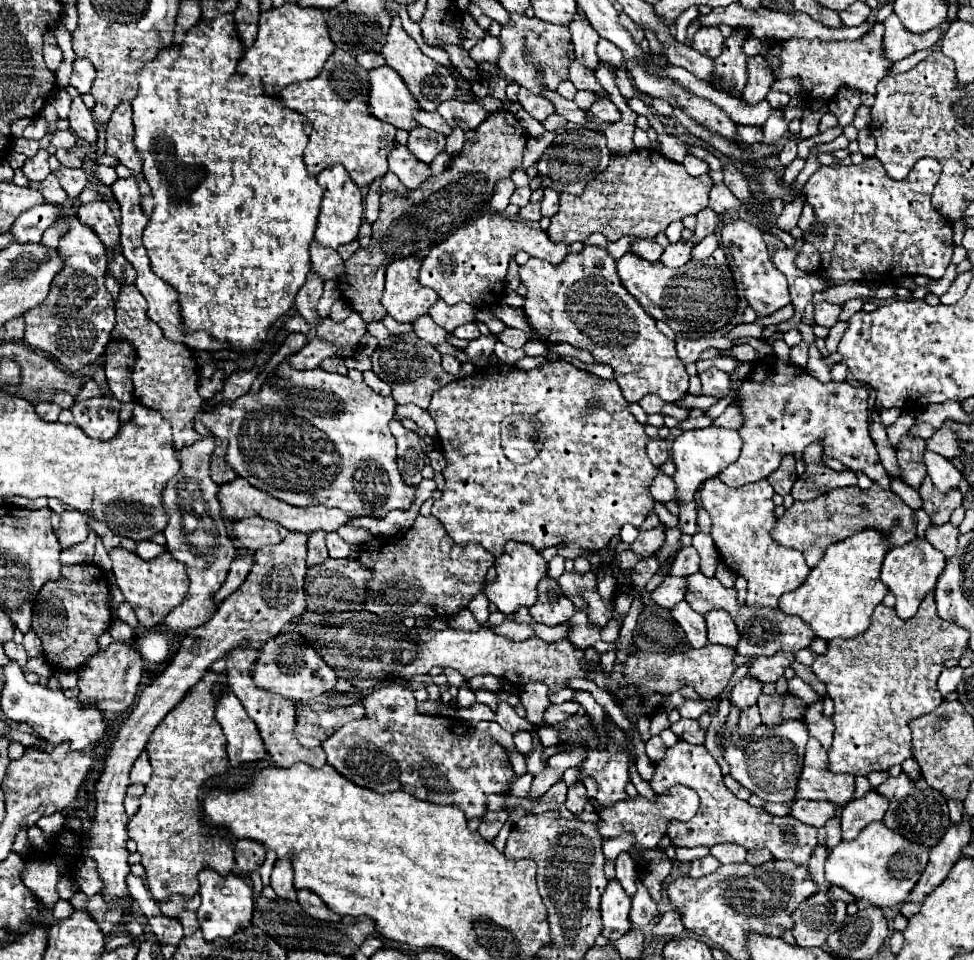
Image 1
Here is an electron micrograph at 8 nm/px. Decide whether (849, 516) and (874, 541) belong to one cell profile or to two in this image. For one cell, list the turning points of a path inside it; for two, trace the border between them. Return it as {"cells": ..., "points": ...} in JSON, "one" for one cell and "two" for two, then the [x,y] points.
{"cells":"two","points":[[827,550],[834,543],[839,543],[864,529],[871,528],[878,529],[882,533],[888,533],[887,538],[891,546]]}

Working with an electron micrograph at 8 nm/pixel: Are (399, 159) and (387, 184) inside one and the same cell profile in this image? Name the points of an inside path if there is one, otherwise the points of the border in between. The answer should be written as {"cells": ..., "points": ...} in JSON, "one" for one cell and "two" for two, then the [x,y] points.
{"cells":"two","points":[[389,170],[392,173],[395,173],[398,176],[398,179],[400,179],[400,181],[409,190]]}

